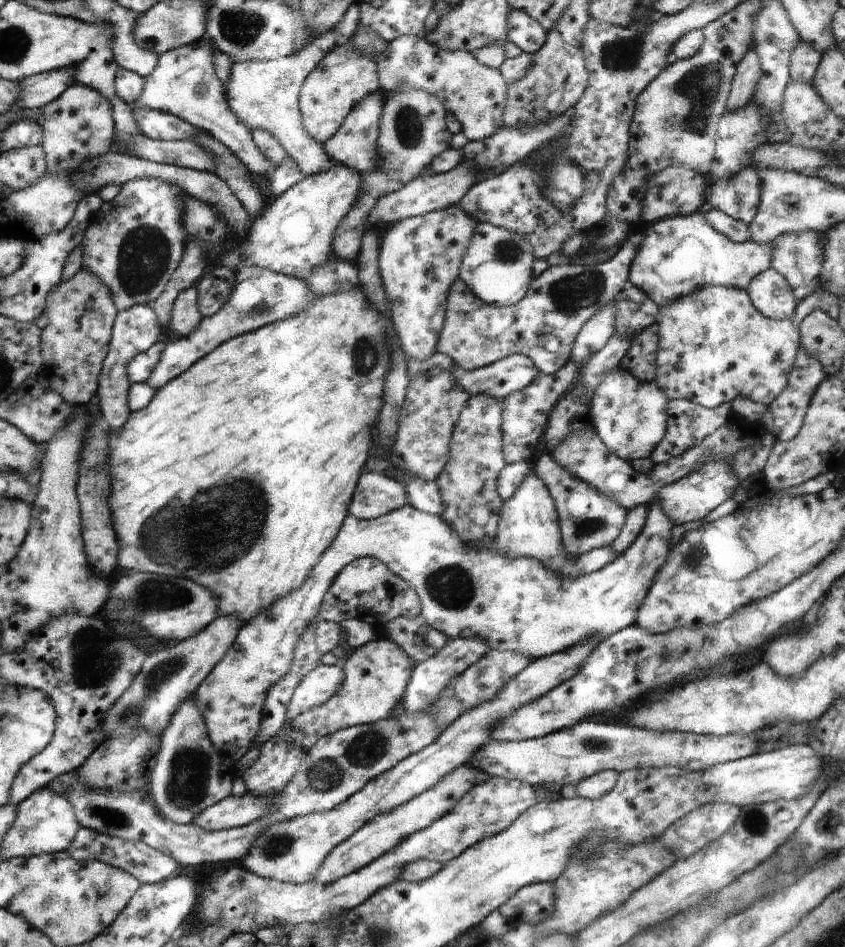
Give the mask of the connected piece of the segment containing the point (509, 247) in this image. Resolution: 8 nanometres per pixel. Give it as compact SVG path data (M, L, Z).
M478 222L474 236L462 256L459 278L482 303L497 307L511 306L526 296L534 277L534 261L532 246L524 236L488 222Z

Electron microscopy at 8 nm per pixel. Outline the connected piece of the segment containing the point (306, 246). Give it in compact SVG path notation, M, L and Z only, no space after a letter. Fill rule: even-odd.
M348 165L334 166L330 171L322 172L321 175L305 176L295 186L276 198L274 204L266 206L258 218L252 220L244 243L222 253L219 256L220 264L233 272L242 266L258 266L295 278L314 276L318 268L326 267L331 259L336 259L333 254L333 237L336 235L337 228L365 194L363 174Z

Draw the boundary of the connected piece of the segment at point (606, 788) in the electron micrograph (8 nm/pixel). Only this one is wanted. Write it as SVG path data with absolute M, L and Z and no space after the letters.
M604 770L578 782L578 784L565 785L560 788L560 794L563 797L602 798L606 792L610 792L616 786L617 779L618 773Z

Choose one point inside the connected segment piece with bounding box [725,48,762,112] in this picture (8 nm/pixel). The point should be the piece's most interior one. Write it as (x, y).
(748, 71)

